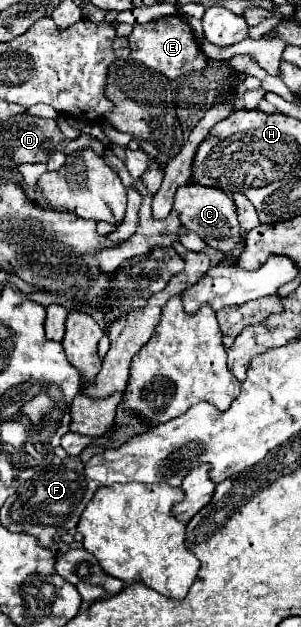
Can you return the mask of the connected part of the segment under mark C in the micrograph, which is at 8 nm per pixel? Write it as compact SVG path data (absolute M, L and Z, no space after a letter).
M187 184L177 190L173 208L181 216L181 224L193 232L197 232L211 248L227 254L239 246L239 242L245 238L241 234L241 226L237 220L237 206L235 202L221 192L219 188L209 188L201 184Z

